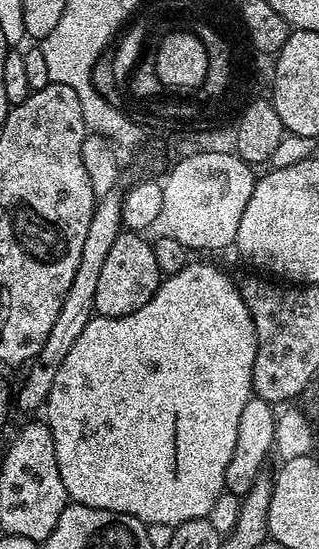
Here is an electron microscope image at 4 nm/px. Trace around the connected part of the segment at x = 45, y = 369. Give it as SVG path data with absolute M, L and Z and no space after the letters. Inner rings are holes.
M112 193L98 200L95 212L89 225L89 233L85 237L85 245L81 249L81 265L77 265L77 273L73 277L73 285L69 285L69 293L65 293L65 301L61 305L61 313L57 313L57 321L53 321L53 329L49 329L49 341L41 345L41 349L35 354L29 364L27 376L19 387L19 407L23 411L42 412L47 405L49 389L53 389L53 381L57 378L57 372L69 354L69 349L81 337L85 325L89 325L91 319L96 318L95 298L97 297L97 281L101 274L101 265L105 265L105 256L108 255L113 241L121 233L122 198Z

